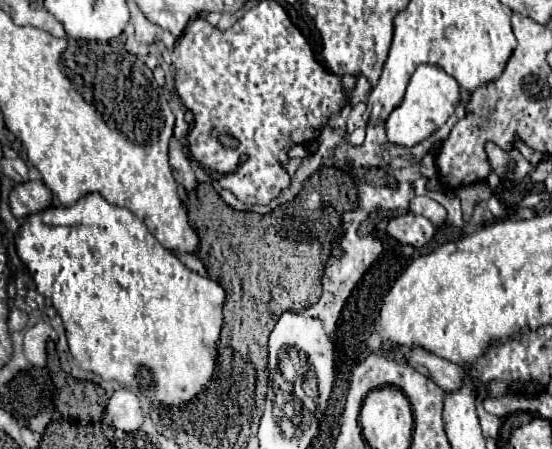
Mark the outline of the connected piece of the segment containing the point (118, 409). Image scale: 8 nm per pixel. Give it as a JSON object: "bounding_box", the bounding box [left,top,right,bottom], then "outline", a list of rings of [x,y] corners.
{"bounding_box":[105,388,145,432],"outline":[[[121,388],[109,398],[105,414],[107,414],[107,422],[113,428],[125,432],[139,430],[145,418],[137,394],[133,394],[129,388]]]}

